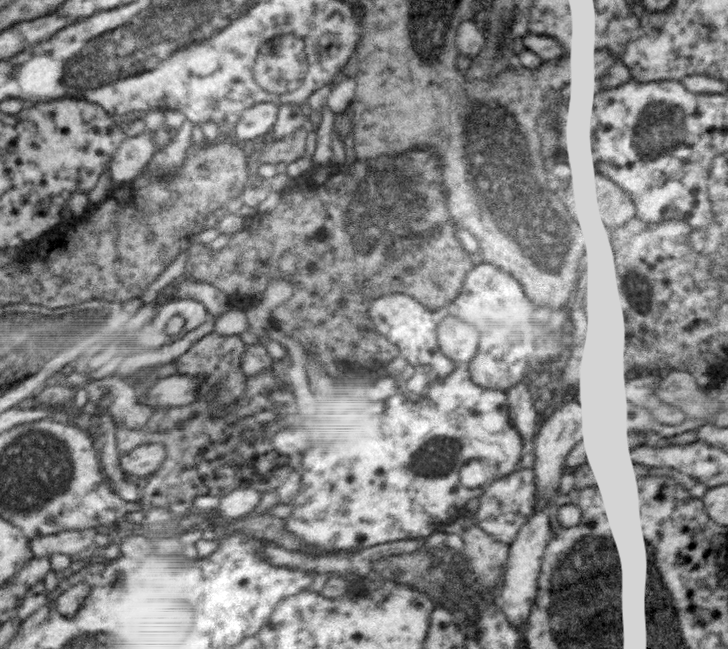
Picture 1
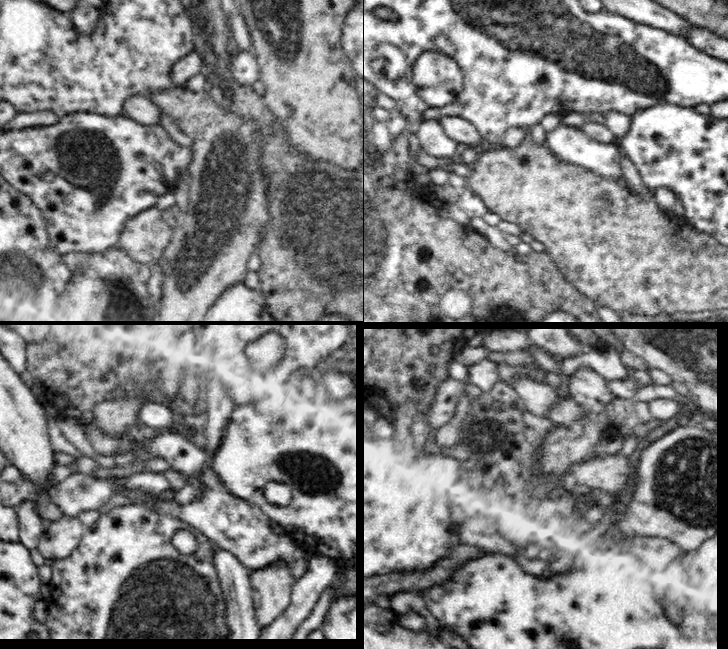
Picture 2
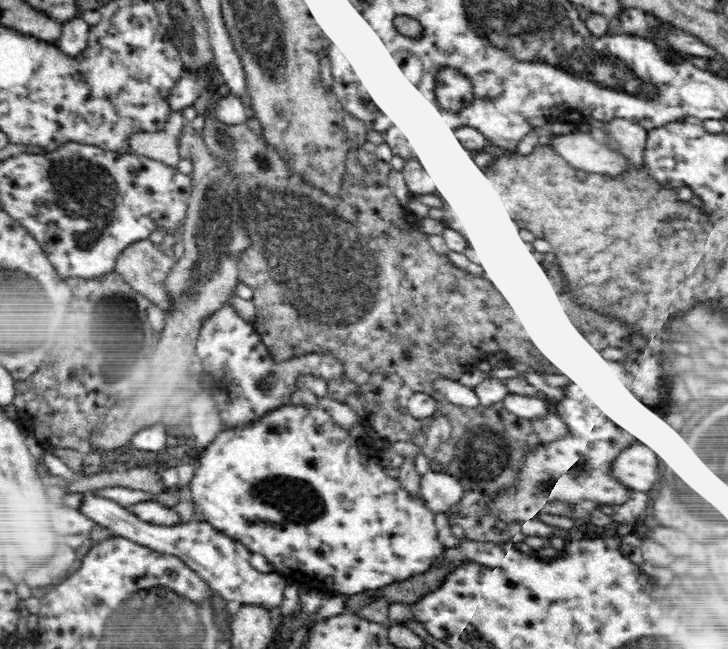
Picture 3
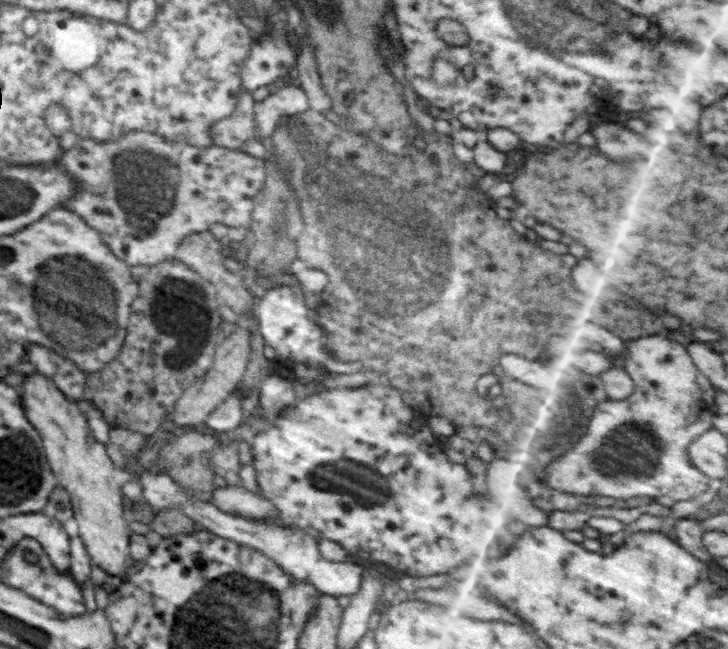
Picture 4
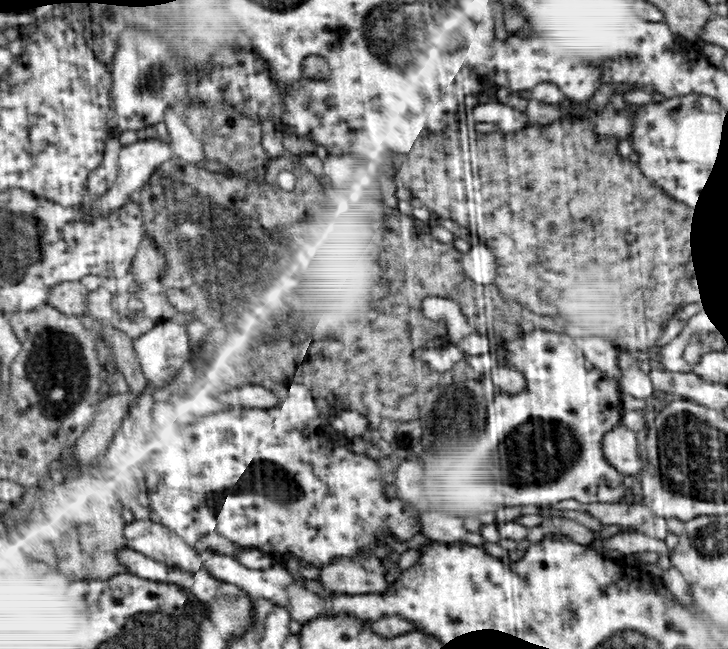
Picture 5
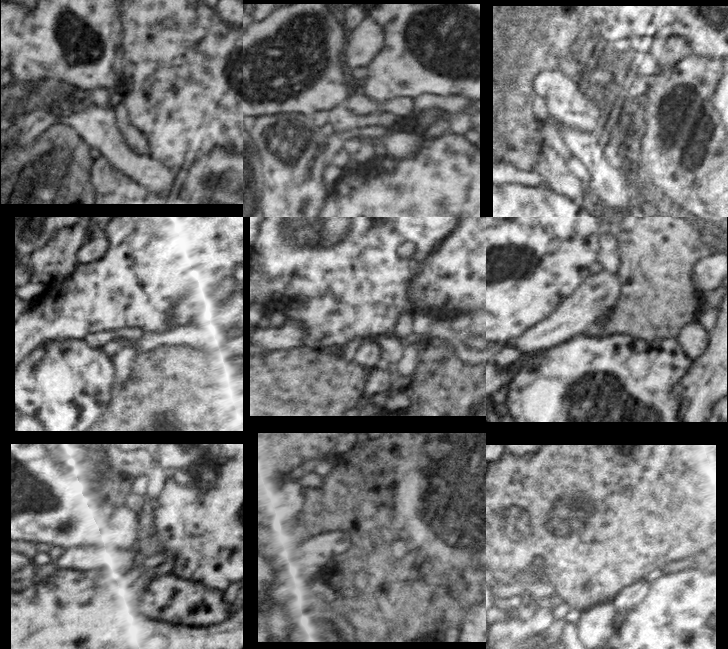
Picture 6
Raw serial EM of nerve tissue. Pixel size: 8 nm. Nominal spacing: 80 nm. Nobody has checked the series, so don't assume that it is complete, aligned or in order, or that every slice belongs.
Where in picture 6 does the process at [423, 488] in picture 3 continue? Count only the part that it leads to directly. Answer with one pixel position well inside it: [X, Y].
[122, 531]

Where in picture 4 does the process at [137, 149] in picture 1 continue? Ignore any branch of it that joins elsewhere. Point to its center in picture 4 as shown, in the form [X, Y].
[624, 146]

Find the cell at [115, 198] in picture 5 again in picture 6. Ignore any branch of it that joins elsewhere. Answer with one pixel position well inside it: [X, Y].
[95, 126]

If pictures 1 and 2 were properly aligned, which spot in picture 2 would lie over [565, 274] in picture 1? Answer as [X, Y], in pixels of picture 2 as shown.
[166, 298]

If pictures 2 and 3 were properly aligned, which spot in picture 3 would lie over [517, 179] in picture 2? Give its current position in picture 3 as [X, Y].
[534, 185]

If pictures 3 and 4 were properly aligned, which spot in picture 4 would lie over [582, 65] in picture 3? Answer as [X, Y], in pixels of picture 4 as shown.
[628, 56]

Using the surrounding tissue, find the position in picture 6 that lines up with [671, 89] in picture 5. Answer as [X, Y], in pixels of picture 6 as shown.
[80, 327]

